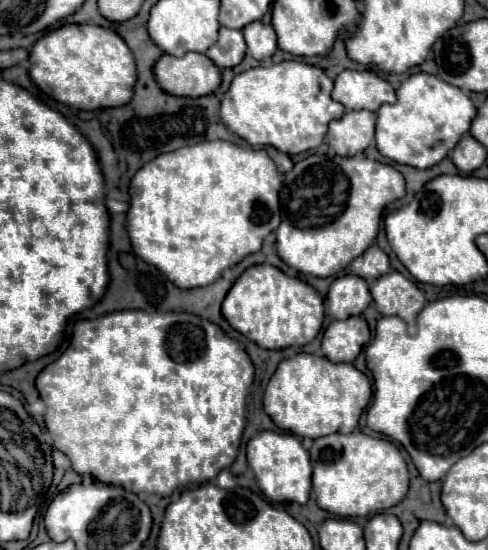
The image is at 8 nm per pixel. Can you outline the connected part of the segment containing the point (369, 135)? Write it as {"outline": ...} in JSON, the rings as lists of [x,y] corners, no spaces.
{"outline":[[[347,111],[341,119],[329,123],[329,131],[325,135],[327,143],[341,157],[353,157],[359,151],[365,151],[375,137],[375,113],[363,111]]]}

